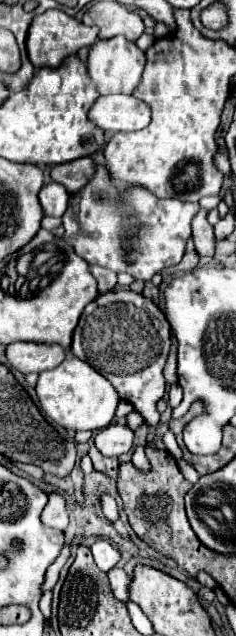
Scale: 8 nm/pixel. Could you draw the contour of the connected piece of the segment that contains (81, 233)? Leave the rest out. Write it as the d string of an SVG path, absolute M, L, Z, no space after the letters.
M96 164L94 178L70 196L66 214L62 216L64 240L88 264L104 266L114 272L128 272L136 280L152 280L154 274L168 266L176 266L186 250L192 234L190 222L200 206L174 198L158 198L150 190L130 186L126 192L116 190L104 164Z

